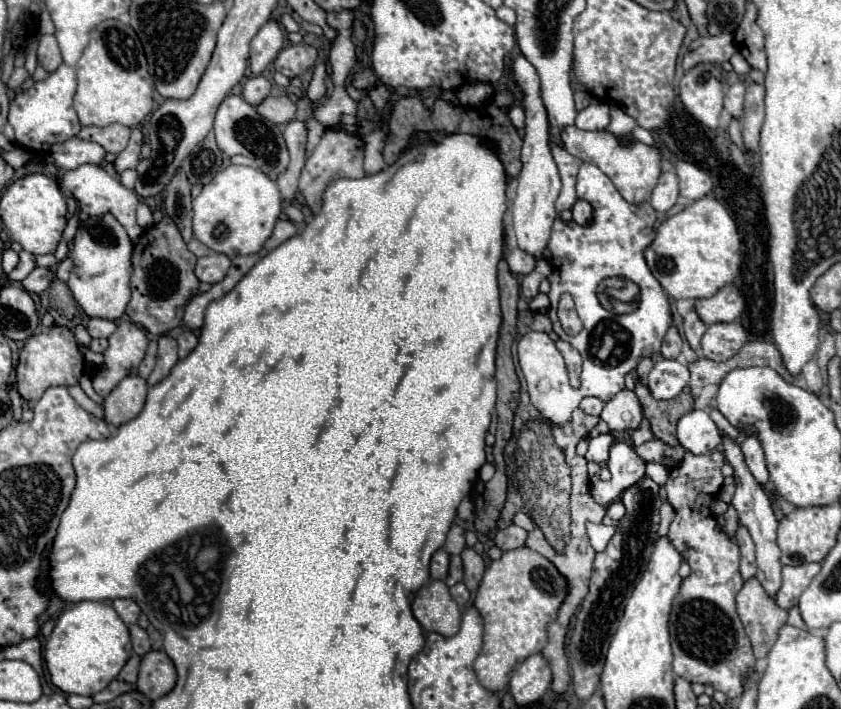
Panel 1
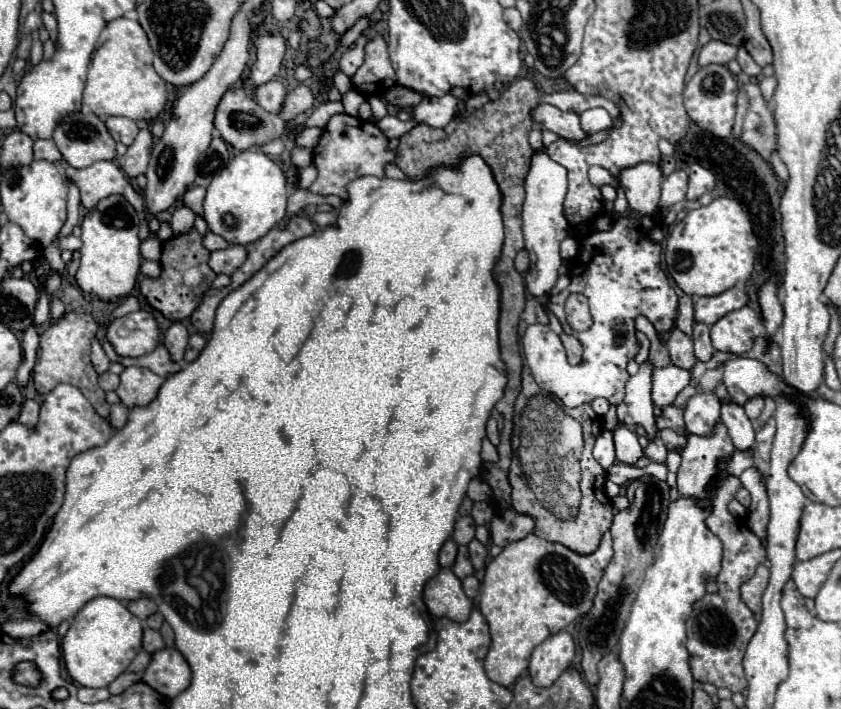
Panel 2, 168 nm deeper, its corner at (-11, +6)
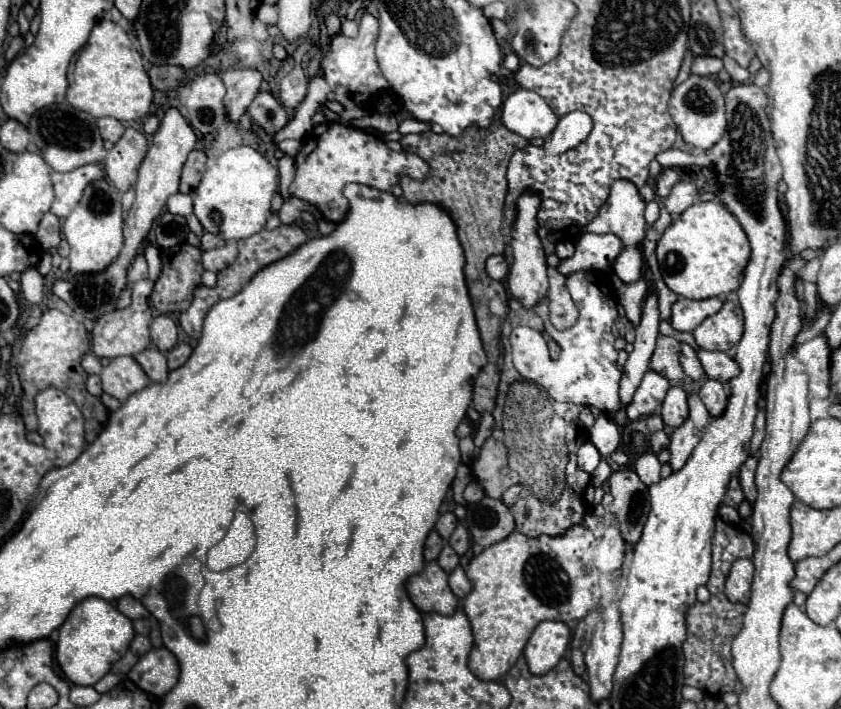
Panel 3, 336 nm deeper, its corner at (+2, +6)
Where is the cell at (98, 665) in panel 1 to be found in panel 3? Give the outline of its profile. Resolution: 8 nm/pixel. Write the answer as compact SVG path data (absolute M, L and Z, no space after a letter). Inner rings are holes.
M87 597L69 613L65 623L61 625L55 657L64 677L70 683L93 686L111 669L115 661L119 661L125 655L133 637L135 631L129 617L119 613L105 599Z

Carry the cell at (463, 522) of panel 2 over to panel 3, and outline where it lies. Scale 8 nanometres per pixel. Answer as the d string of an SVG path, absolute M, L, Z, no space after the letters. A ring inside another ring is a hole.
M445 513L445 515L441 515L441 517L437 519L435 531L437 531L443 539L449 539L451 533L453 533L453 529L455 529L455 525L457 525L455 515L453 515L453 513Z

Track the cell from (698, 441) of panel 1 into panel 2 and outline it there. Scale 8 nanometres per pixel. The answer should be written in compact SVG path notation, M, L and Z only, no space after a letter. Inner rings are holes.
M696 393L686 403L684 421L688 433L710 437L720 423L720 399L714 393Z

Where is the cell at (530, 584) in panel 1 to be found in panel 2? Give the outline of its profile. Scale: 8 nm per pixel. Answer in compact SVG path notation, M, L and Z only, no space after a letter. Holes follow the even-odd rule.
M534 533L516 543L508 543L504 551L488 563L480 591L480 611L492 633L492 645L484 659L486 675L498 685L512 687L522 671L526 671L536 645L590 611L596 585L610 559L610 533L604 533L598 551L592 555L576 555L568 547L548 543Z

